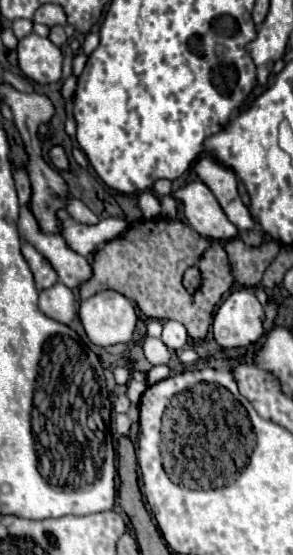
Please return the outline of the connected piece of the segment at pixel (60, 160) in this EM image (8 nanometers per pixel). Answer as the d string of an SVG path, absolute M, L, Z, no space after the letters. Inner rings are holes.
M54 145L50 149L48 157L50 157L50 161L52 161L52 165L56 169L60 169L60 171L68 171L70 169L70 161L68 161L68 155L66 155L66 151L64 151L62 145Z

